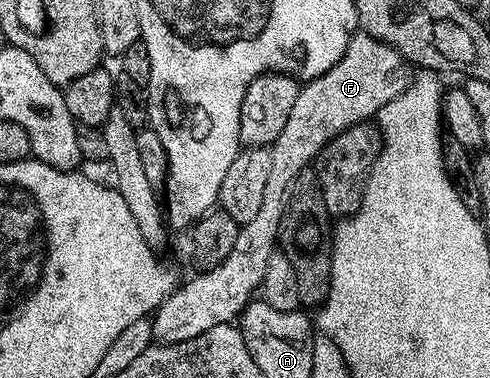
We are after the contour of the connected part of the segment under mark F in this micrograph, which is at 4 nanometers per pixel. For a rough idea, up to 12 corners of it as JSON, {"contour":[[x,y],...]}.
{"contour":[[353,34],[270,147],[262,204],[217,266],[151,315],[169,346],[237,321],[259,291],[292,181],[408,87],[409,63]]}

